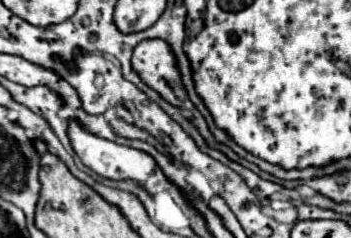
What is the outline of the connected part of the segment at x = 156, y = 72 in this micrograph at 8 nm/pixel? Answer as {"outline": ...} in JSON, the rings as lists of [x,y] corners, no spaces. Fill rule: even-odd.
{"outline":[[[153,38],[137,44],[133,50],[131,66],[149,88],[161,94],[163,100],[177,108],[193,108],[181,84],[179,70],[175,68],[171,48],[163,40]]]}

